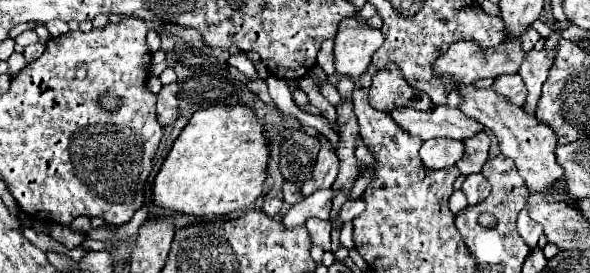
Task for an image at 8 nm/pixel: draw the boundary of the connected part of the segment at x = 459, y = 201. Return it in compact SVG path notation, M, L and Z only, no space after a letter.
M454 191L452 197L450 197L450 211L452 213L460 213L466 205L468 205L468 201L466 201L464 193L462 191Z

